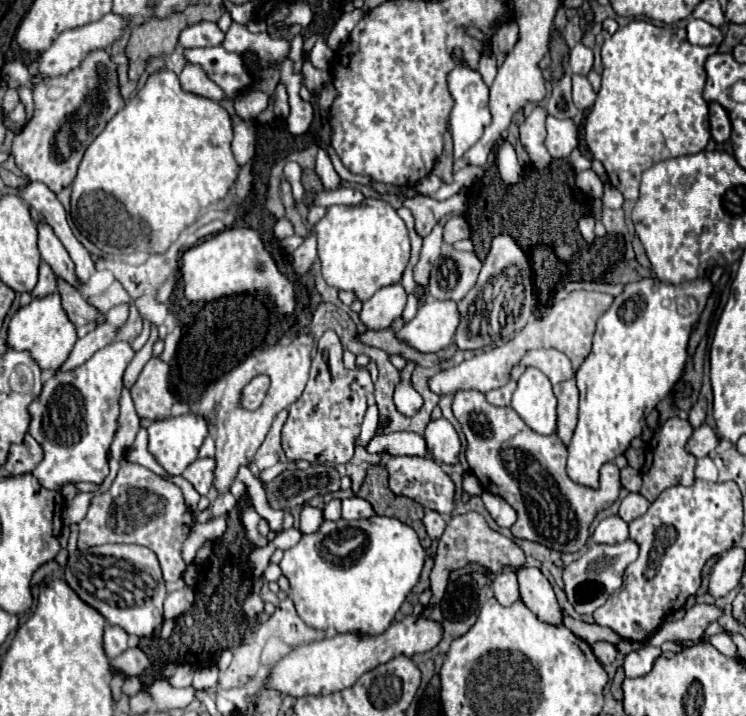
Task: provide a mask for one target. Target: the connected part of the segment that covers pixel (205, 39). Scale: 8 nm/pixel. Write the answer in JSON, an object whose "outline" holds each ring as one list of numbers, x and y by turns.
{"outline":[[200,22,188,26,180,34,180,46,184,48,212,48,224,42,224,32,218,30,214,22]]}

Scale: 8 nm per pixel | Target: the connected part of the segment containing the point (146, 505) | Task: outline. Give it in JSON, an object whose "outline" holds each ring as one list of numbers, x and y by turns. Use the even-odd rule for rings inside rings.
{"outline":[[122,460,118,476,114,478,110,490,92,498,88,514,80,522,78,550,108,542,142,544,158,556,164,580,174,582,180,578,180,574,186,568,180,550,184,540,188,538,192,524,194,524,194,516,186,506,182,492,176,484,162,480,158,474,154,474,144,466,128,464],[184,516,186,516,186,530,184,530]]}

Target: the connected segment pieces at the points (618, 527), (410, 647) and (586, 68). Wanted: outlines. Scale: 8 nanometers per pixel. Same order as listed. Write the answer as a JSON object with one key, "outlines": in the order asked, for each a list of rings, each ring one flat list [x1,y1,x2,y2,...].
{"outlines":[[[608,516,596,526,592,538,600,544,624,542,628,538,628,524,620,516]],[[410,614,400,622,392,622,388,630,378,636,348,632,310,644,300,644,272,668,266,686,296,698,306,694,340,692,344,688,350,688,364,672,376,668,378,664,384,664,400,654,412,656,412,654,430,652,440,640,442,640,442,624,438,620]],[[576,44,570,52,570,68,574,74,582,74,586,76,592,68,592,62,594,62,594,56,592,56,592,50,586,48,584,44]]]}

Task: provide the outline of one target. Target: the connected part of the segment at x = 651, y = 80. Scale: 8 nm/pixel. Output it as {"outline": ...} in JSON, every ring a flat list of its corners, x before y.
{"outline":[[632,20,624,28,618,28,602,46,602,86,592,110,584,122,584,138,596,160,600,160,608,172,608,180,618,188,624,198,636,200,642,172,662,160,702,152,710,140,708,102,702,98,706,72,704,62,718,46,692,46,686,40,684,28,654,26,644,20]]}

